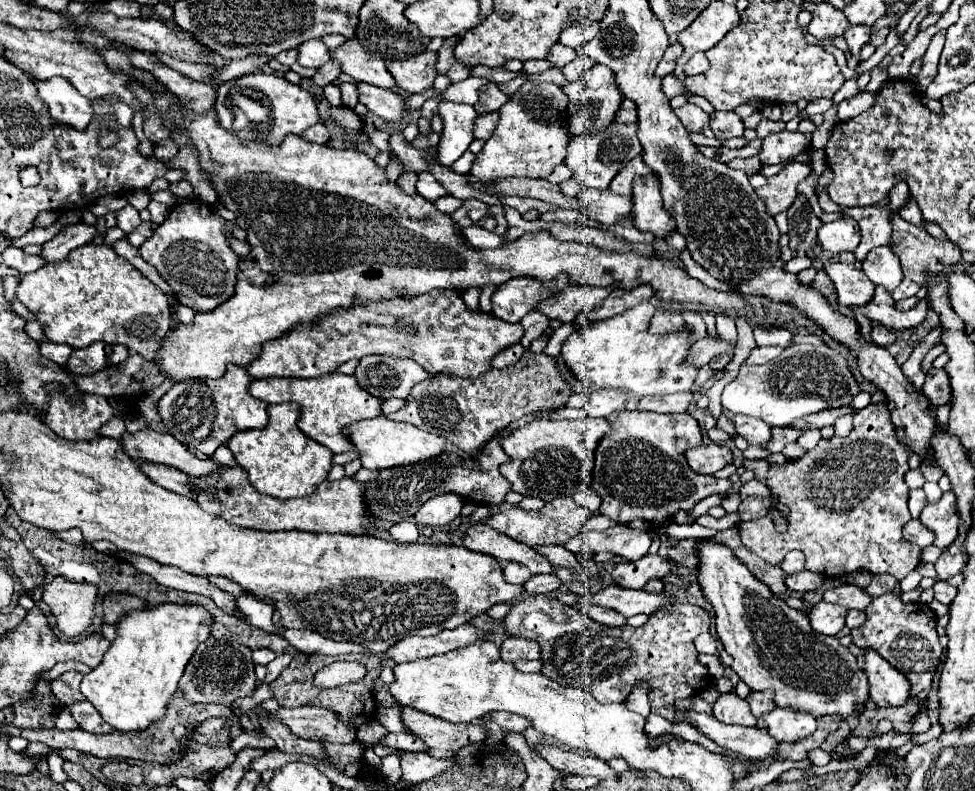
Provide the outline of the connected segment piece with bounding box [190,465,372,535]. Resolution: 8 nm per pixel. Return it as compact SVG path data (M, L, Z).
M222 465L218 471L206 477L190 477L190 487L194 491L192 499L208 513L224 517L228 523L258 529L258 531L310 531L310 533L354 533L364 535L372 531L372 521L364 519L364 499L360 501L360 483L342 477L338 481L322 481L320 487L300 499L274 499L260 495L250 483L248 475L240 467Z

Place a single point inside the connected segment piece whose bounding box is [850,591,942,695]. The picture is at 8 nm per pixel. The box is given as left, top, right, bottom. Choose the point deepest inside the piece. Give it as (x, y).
(905, 635)

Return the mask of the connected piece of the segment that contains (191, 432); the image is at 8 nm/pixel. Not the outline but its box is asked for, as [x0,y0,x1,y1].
[158,365,268,457]

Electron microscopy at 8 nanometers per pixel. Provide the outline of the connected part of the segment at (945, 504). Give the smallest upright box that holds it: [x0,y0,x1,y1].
[920,491,958,549]

